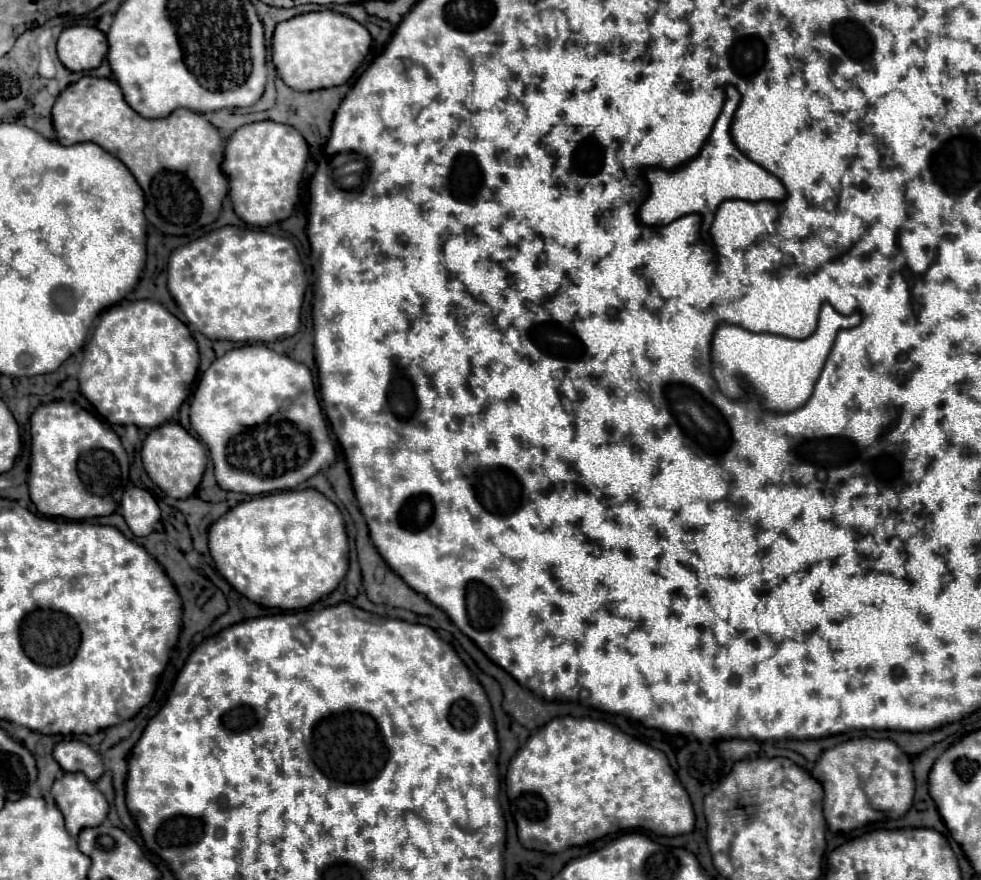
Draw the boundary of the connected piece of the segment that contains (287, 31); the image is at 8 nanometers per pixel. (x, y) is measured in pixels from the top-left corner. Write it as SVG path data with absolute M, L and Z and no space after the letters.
M331 10L293 16L275 26L273 64L293 90L321 90L345 84L371 48L371 34L357 20Z

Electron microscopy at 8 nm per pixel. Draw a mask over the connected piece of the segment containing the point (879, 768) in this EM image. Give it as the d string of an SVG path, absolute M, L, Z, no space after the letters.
M859 738L829 748L811 770L823 786L823 814L831 832L849 832L875 822L875 812L905 814L913 804L915 780L909 756L893 740Z

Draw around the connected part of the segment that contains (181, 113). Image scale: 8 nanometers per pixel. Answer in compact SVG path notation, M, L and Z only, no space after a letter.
M83 76L81 80L67 86L59 94L53 106L53 128L57 132L57 140L63 146L73 146L79 142L95 142L103 150L117 156L131 170L131 174L143 188L147 202L145 216L149 224L153 224L157 230L171 236L189 236L199 228L217 220L221 202L227 194L227 178L219 172L219 164L223 160L223 140L217 128L209 124L201 114L191 112L187 108L179 108L169 118L145 120L129 108L115 80Z

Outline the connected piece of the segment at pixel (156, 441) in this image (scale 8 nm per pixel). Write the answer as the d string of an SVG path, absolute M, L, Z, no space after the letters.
M175 422L163 424L147 434L141 448L141 460L149 478L169 496L169 498L187 498L195 494L201 476L205 472L205 448L195 440L185 428Z

